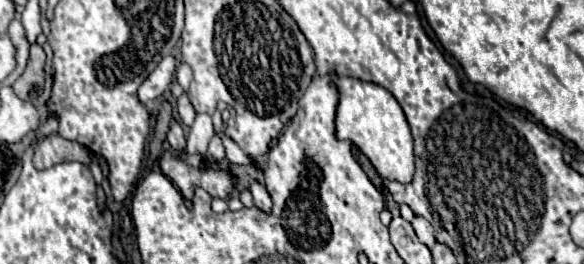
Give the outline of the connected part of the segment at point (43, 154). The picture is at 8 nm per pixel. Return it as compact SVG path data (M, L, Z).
M51 134L51 136L41 138L37 148L35 148L35 156L33 156L33 164L39 170L49 168L57 162L69 162L69 160L89 164L91 154L83 144L73 142L73 140L65 140L59 134Z

